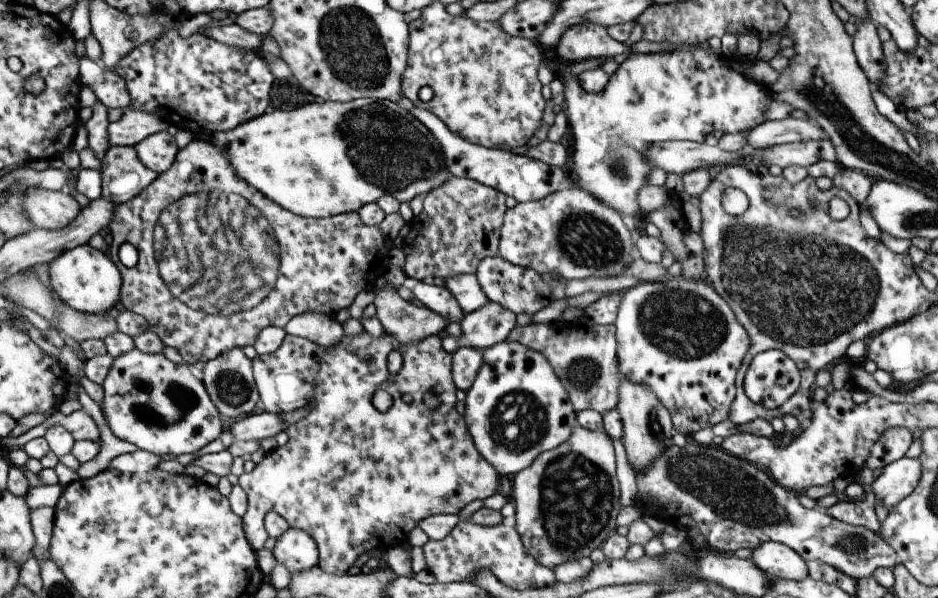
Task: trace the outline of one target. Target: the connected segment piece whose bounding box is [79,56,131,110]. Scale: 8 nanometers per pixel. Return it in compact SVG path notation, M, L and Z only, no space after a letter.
M90 58L79 59L79 80L97 96L107 109L123 110L130 104L125 80L106 68L101 68Z

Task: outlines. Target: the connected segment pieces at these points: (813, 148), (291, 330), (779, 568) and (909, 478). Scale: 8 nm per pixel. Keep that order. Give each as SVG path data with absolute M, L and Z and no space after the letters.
M829 139L786 143L762 149L758 163L767 167L772 164L785 169L788 166L808 168L820 160L838 163L836 146Z
M312 311L299 314L284 326L284 330L286 334L306 338L327 349L340 344L336 338L338 329L334 317L325 314Z
M763 542L753 551L753 563L770 576L798 582L809 576L806 561L789 546L777 542Z
M918 457L899 458L883 468L873 482L875 502L882 502L884 508L894 508L916 488L922 476L922 464Z

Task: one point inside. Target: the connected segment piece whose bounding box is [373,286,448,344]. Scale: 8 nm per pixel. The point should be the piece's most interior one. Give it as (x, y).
(409, 324)

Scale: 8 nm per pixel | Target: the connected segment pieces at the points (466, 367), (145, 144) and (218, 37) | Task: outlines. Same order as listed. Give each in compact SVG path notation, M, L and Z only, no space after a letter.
M458 347L452 352L452 380L458 390L467 391L482 368L482 350Z
M162 131L147 136L135 146L135 150L140 162L159 174L166 172L174 164L180 148L176 145L175 136Z
M236 24L229 26L208 26L208 28L201 29L200 32L209 39L216 40L216 42L257 52L261 48L264 38L264 35L252 34L252 32L248 32Z

